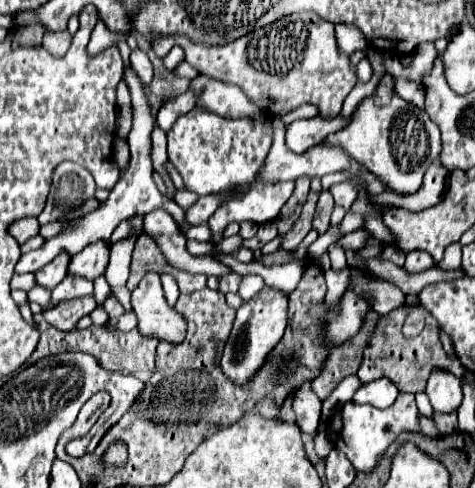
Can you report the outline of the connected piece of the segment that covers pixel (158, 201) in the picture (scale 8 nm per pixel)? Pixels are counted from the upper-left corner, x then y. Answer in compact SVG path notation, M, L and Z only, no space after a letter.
M124 67L124 83L130 91L130 99L132 99L132 111L134 111L134 121L132 121L132 131L128 135L128 145L130 145L130 167L128 171L120 177L120 181L116 183L116 187L110 191L108 199L102 201L98 205L98 209L86 213L84 217L80 217L78 221L72 221L68 225L64 225L64 229L44 241L44 245L36 251L30 251L30 253L24 253L16 265L16 273L34 273L38 269L42 269L46 263L50 263L56 255L60 253L68 253L70 257L74 257L76 253L80 253L80 249L84 249L86 245L92 245L92 243L98 243L98 241L104 241L108 247L112 245L110 241L110 235L112 231L116 229L116 225L124 219L130 219L130 217L136 217L136 215L146 215L158 207L166 209L178 223L182 223L186 229L187 239L195 239L201 242L212 242L212 233L208 224L201 224L198 226L188 226L184 221L184 211L172 201L172 199L164 199L162 193L158 191L154 179L152 179L152 159L150 159L150 153L152 153L152 145L150 145L150 133L154 129L154 117L150 113L150 101L148 101L148 95L144 93L144 85L142 81L136 77L134 69L132 67Z

